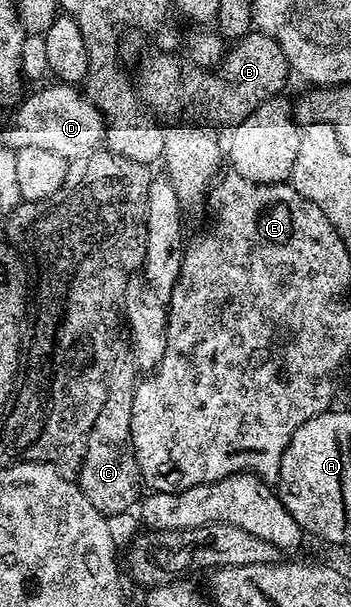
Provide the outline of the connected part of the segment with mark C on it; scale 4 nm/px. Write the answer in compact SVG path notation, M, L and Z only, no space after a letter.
M122 367L115 372L110 382L108 399L104 399L104 407L100 407L100 415L96 415L92 431L88 431L86 458L76 473L78 486L84 495L88 495L88 503L92 503L96 511L107 515L126 513L133 505L135 508L144 489L142 472L138 469L132 443L132 399L136 376L135 370L130 369Z

